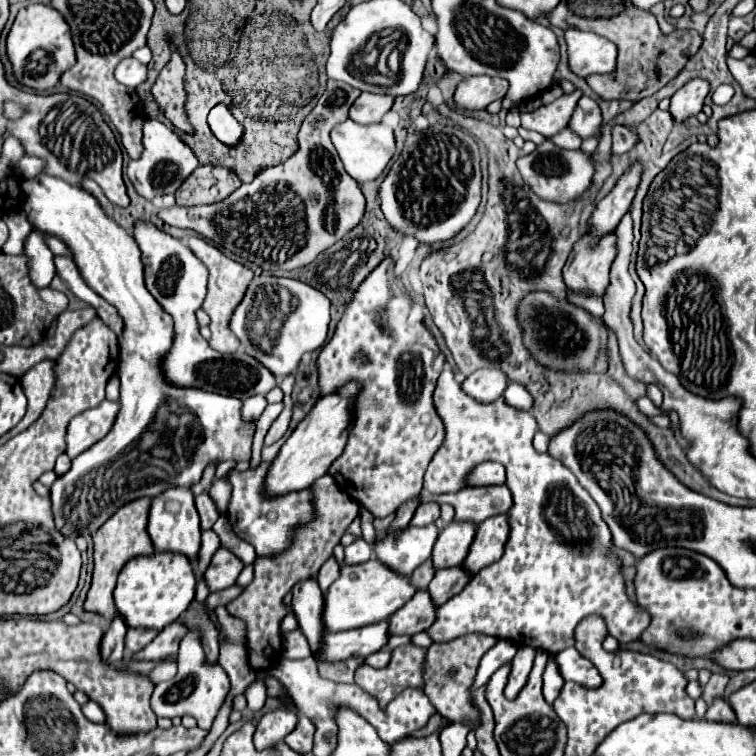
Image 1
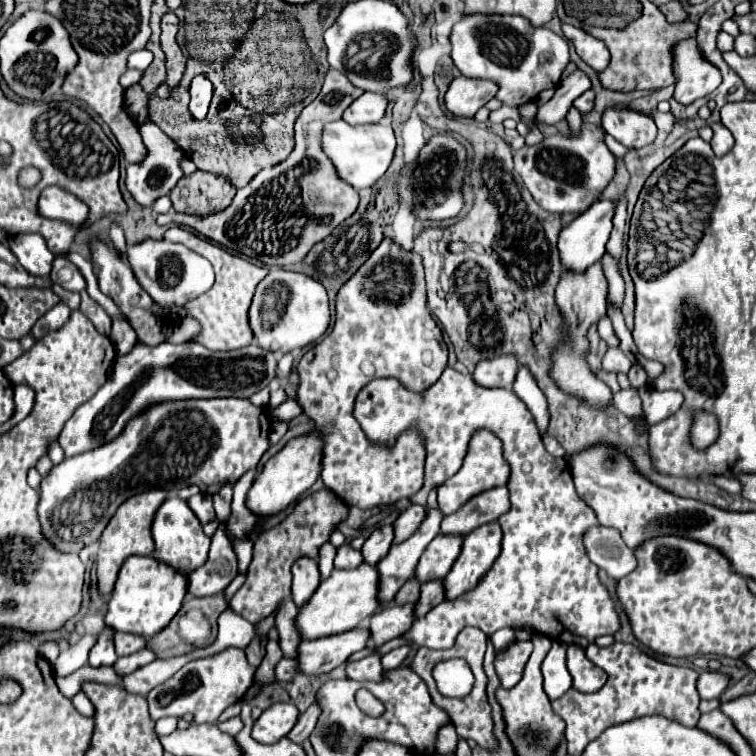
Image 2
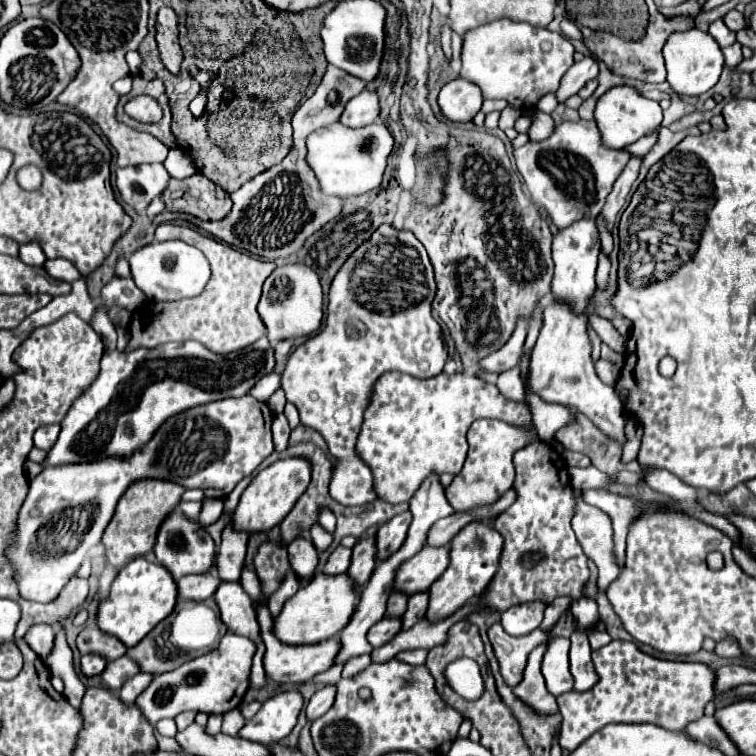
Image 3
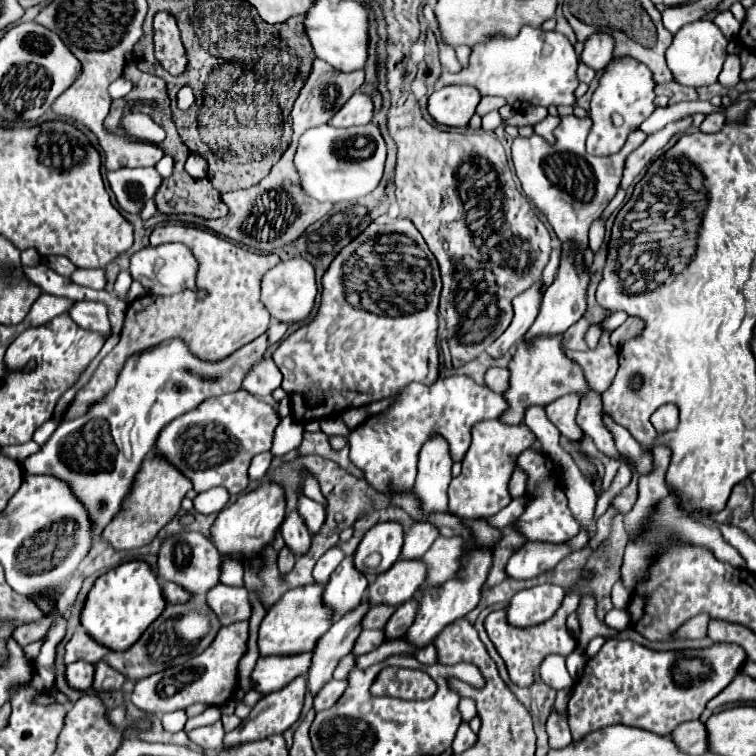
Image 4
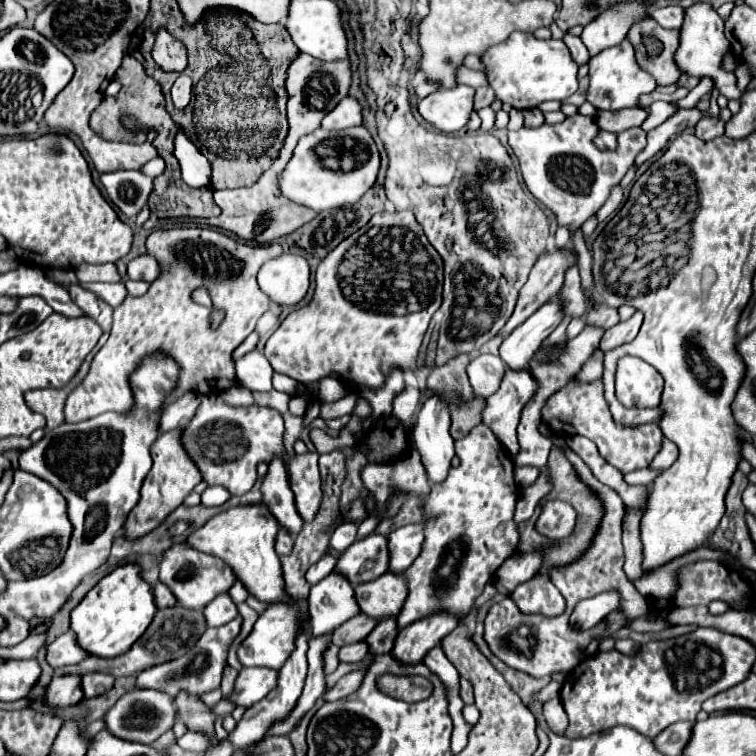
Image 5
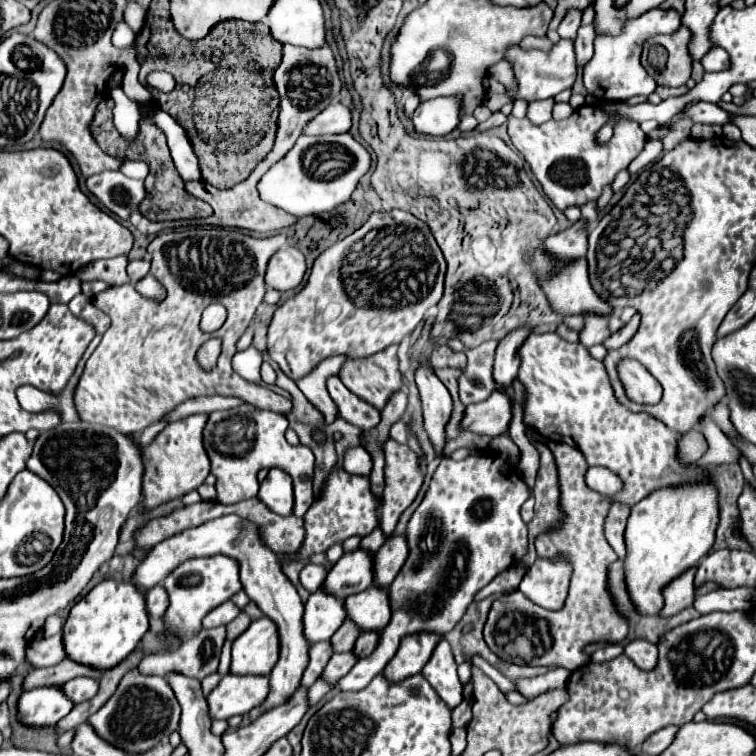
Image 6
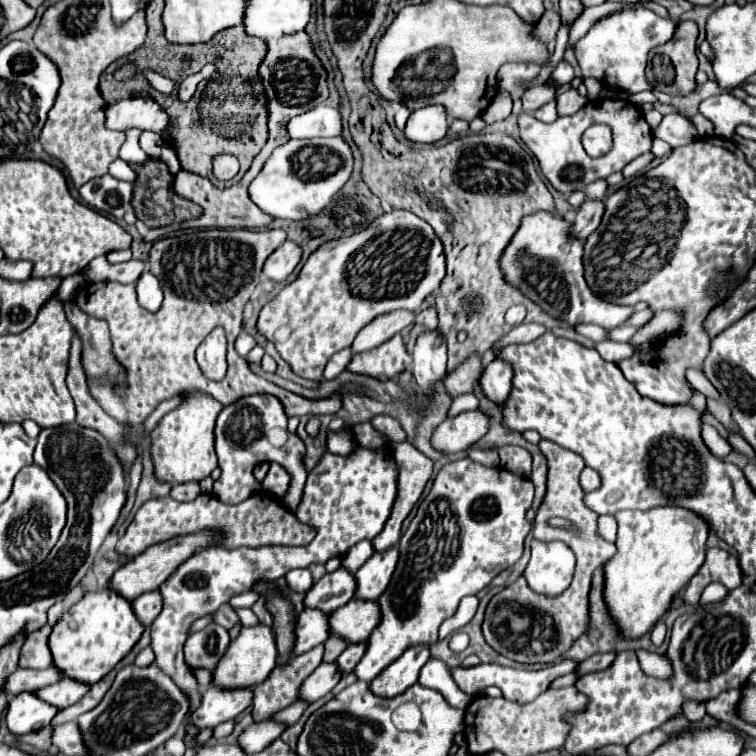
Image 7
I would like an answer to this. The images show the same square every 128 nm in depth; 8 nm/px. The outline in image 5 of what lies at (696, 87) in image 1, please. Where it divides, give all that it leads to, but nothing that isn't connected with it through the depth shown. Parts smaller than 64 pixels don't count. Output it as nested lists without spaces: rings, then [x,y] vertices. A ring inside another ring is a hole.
[[[696,2],[692,6],[688,6],[684,10],[684,24],[680,30],[680,46],[676,50],[676,64],[682,72],[692,74],[692,76],[710,76],[716,84],[716,88],[720,90],[720,94],[724,94],[726,98],[740,98],[742,92],[736,86],[736,76],[722,70],[720,62],[722,56],[730,50],[730,44],[724,36],[724,22],[720,20],[720,16],[716,14],[716,10],[706,4],[706,2]]]

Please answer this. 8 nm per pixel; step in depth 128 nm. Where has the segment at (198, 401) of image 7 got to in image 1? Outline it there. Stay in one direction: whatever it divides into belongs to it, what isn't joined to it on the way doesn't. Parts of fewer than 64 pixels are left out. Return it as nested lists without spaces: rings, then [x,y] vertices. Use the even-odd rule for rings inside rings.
[[[140,498],[140,500],[132,500],[132,502],[124,504],[124,508],[118,508],[116,516],[110,516],[104,522],[104,526],[100,528],[100,532],[96,532],[96,536],[92,536],[94,538],[94,576],[92,576],[92,586],[88,590],[88,598],[84,602],[86,610],[98,612],[104,618],[112,620],[116,616],[116,606],[114,606],[112,592],[114,592],[114,586],[116,586],[118,572],[122,570],[122,566],[130,558],[154,552],[152,540],[146,532],[150,502],[152,502],[152,498]]]

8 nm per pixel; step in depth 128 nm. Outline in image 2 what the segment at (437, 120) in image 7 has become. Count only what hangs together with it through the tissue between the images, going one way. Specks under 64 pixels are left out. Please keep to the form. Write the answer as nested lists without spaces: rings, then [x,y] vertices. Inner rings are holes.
[[[458,76],[448,88],[444,104],[448,112],[452,112],[458,118],[472,118],[488,100],[494,98],[494,94],[496,94],[496,84],[488,80]]]

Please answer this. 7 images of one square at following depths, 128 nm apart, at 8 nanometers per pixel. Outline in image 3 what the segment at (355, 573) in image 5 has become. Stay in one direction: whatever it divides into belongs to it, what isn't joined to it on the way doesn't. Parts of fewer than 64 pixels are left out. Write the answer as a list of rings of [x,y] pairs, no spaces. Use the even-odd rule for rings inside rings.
[[[404,512],[404,514],[394,516],[392,520],[388,520],[386,524],[382,524],[378,528],[378,534],[376,534],[376,560],[386,560],[388,556],[392,556],[402,546],[402,542],[406,540],[410,520],[412,520],[410,512]]]

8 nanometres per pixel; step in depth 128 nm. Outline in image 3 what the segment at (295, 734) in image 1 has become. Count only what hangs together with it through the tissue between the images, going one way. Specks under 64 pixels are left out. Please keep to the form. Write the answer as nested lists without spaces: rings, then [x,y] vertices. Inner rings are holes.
[[[324,686],[324,688],[320,688],[320,690],[310,698],[310,702],[308,702],[308,706],[306,706],[306,716],[308,716],[308,720],[316,720],[316,718],[320,718],[322,714],[326,714],[326,712],[332,708],[332,704],[334,704],[334,696],[336,696],[336,686]]]

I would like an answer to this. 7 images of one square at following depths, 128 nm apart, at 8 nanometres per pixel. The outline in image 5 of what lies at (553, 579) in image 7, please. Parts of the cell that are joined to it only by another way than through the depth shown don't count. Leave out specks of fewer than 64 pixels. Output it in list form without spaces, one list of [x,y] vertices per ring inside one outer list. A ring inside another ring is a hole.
[[[536,574],[532,580],[526,580],[512,592],[510,598],[522,612],[536,612],[544,616],[556,616],[566,608],[564,596],[552,584],[548,574]]]

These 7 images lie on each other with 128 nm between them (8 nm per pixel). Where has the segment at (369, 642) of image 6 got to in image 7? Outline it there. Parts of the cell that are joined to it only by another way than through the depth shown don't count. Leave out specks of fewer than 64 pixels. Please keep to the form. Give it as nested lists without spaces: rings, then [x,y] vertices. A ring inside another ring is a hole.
[[[352,644],[352,646],[348,646],[348,648],[338,656],[338,660],[336,660],[340,672],[342,672],[342,674],[352,672],[354,666],[356,666],[356,664],[360,662],[360,658],[364,656],[364,650],[366,650],[366,644],[356,644],[356,646]]]

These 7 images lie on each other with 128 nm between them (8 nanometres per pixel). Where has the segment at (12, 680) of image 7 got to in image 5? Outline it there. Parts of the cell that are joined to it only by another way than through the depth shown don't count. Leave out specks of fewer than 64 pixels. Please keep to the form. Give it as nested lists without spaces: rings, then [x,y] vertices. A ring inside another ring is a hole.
[[[180,606],[164,608],[164,610],[158,610],[154,614],[152,624],[146,628],[146,632],[136,640],[136,644],[126,654],[116,656],[116,658],[88,656],[86,660],[78,662],[78,664],[56,668],[54,676],[66,676],[66,674],[84,676],[84,674],[92,674],[92,672],[104,672],[104,674],[110,674],[114,678],[118,678],[118,676],[130,676],[134,672],[142,672],[144,668],[150,668],[150,666],[156,666],[156,664],[162,664],[162,662],[168,662],[168,660],[184,656],[184,652],[188,652],[188,648],[190,648],[190,642],[198,640],[204,630],[206,630],[206,624],[204,624],[202,612],[184,610]]]

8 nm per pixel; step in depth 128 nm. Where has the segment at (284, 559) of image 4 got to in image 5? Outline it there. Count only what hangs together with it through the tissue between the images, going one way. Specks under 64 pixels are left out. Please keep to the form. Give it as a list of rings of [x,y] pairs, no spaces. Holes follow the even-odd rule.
[[[280,528],[278,536],[276,536],[276,552],[278,552],[278,556],[288,554],[292,550],[292,544],[294,544],[294,536],[286,528]]]

